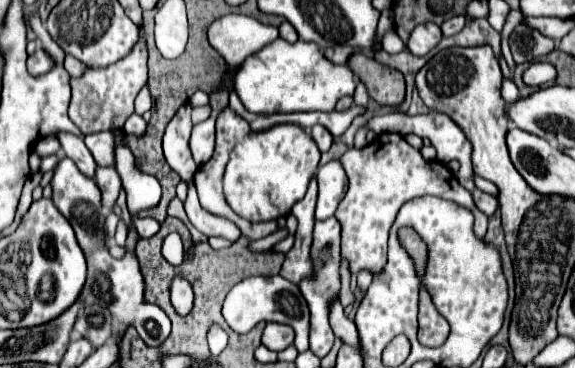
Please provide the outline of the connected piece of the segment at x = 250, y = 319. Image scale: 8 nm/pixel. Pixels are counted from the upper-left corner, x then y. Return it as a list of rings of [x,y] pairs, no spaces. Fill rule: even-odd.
[[[280,275],[274,277],[246,277],[240,283],[236,283],[230,293],[226,295],[222,315],[226,323],[236,331],[236,333],[248,333],[252,327],[256,327],[260,321],[274,321],[274,323],[286,323],[294,327],[296,331],[296,349],[306,351],[308,349],[308,307],[306,301],[302,299],[302,293],[298,285],[286,281]]]

